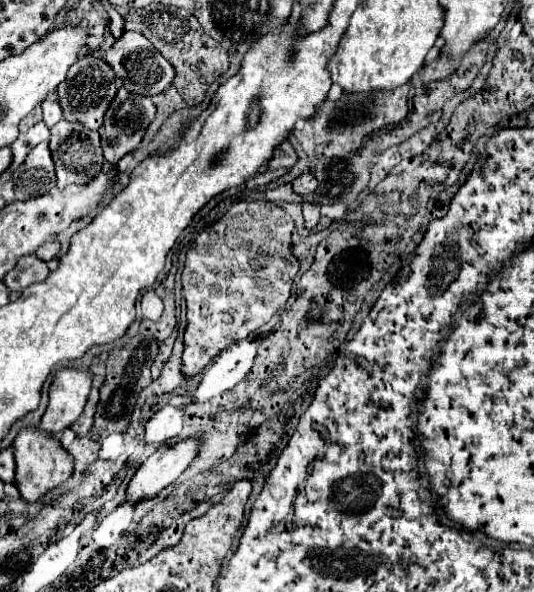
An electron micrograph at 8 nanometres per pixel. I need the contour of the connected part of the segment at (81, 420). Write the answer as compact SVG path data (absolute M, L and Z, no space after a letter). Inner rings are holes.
M93 386L91 392L89 392L89 398L87 398L87 404L85 404L85 410L83 414L73 422L71 430L79 436L83 434L89 434L91 426L93 426L93 414L95 414L95 408L97 408L97 402L99 402L99 388Z

